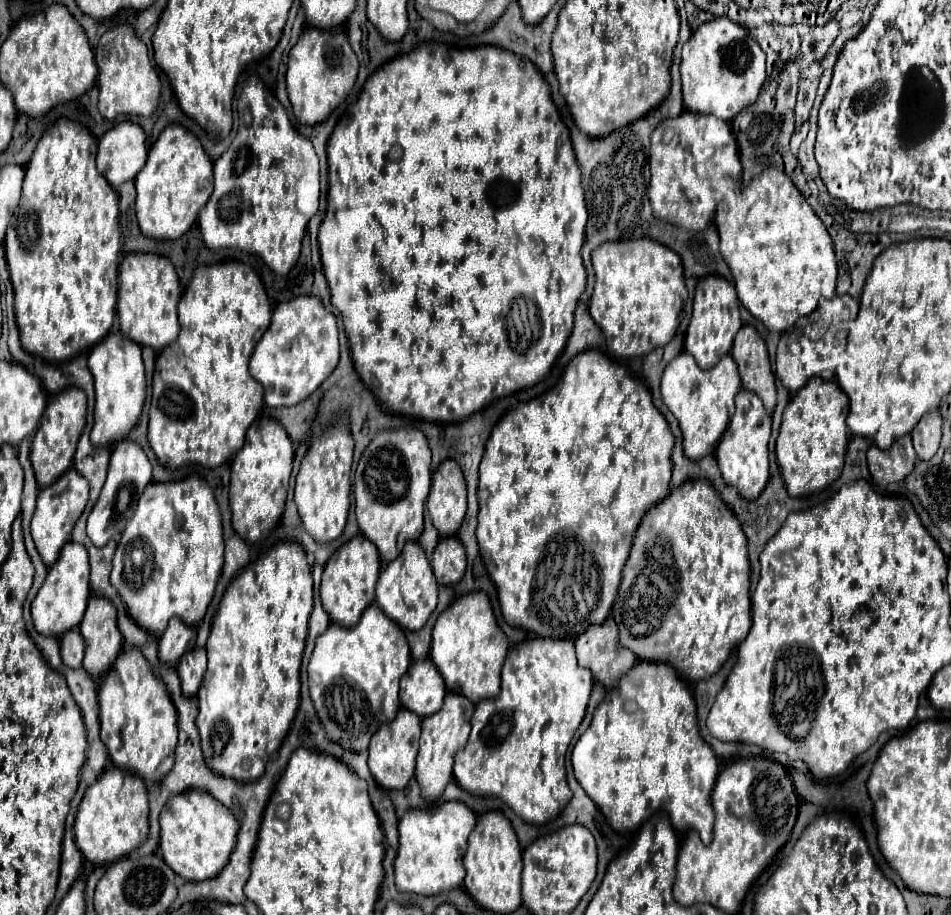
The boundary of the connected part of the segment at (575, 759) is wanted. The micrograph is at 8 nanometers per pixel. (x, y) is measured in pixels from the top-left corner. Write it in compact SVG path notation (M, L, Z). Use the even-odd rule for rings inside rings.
M645 660L635 664L635 668L623 676L619 688L611 690L597 706L591 726L581 734L571 752L571 762L575 778L615 832L635 832L653 812L665 812L677 832L695 830L703 844L711 844L715 820L711 794L719 774L719 764L715 752L699 734L695 700L669 664Z

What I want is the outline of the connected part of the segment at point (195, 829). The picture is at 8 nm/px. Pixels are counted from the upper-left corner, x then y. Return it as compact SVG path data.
M187 790L165 804L161 812L161 844L159 850L167 866L183 880L215 878L229 862L231 850L237 840L237 820L231 812L219 804L211 794L203 790Z

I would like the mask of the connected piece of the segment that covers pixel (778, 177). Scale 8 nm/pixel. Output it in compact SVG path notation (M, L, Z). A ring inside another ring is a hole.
M765 168L765 172L737 194L733 204L719 204L715 224L721 238L721 254L733 274L737 298L767 326L767 330L785 332L799 318L811 314L817 308L819 298L835 296L837 262L831 236L783 170Z

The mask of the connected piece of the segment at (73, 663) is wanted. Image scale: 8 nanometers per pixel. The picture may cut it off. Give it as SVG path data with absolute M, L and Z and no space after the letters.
M75 628L75 632L67 632L61 636L61 656L63 662L71 668L81 668L83 662L83 636L79 636L79 630Z

